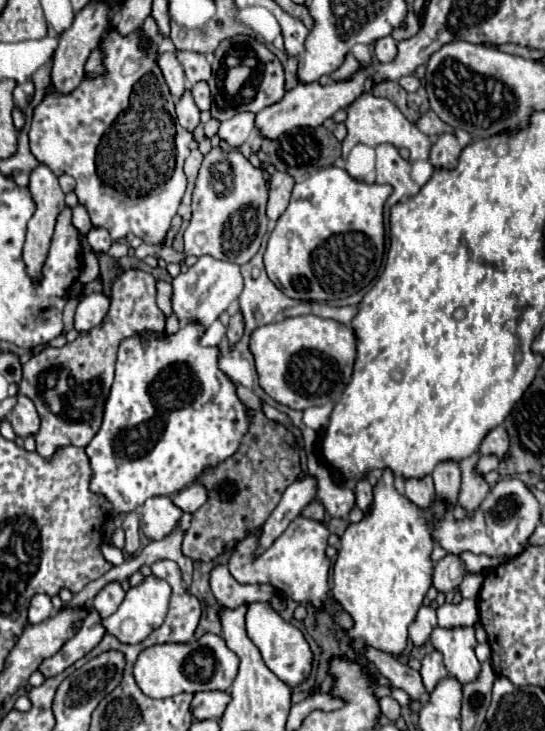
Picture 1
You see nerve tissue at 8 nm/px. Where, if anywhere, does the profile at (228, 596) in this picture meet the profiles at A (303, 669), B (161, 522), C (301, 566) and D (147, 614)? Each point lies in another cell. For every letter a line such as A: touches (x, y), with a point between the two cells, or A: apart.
A: touches (257, 600)
B: apart
C: touches (250, 583)
D: apart

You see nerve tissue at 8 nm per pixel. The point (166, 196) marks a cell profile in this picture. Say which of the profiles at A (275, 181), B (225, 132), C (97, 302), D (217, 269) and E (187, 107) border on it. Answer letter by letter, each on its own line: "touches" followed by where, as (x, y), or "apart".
A: apart
B: apart
C: apart
D: apart
E: touches (177, 120)

